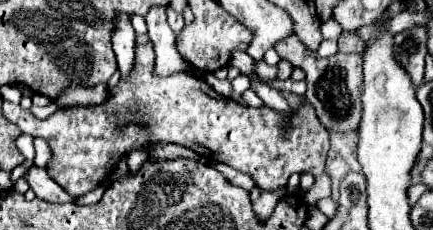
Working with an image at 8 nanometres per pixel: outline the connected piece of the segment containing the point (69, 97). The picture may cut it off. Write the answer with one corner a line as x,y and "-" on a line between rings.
104,84
97,85
93,90
87,88
75,88
65,92
61,98
57,98
57,106
67,108
67,106
91,106
104,102
107,98
107,86

